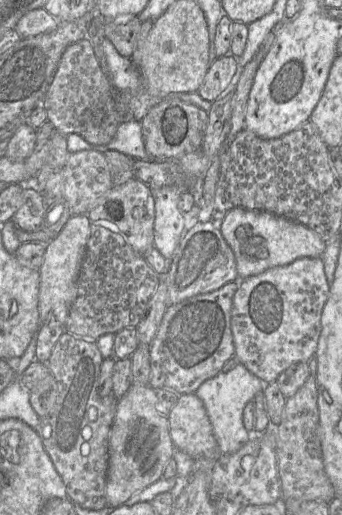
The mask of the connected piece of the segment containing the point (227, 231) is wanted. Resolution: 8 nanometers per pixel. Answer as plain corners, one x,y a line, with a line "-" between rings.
234,208
222,222
215,223
235,255
239,279
258,275
273,267
288,265
299,258
321,257
326,248
326,241
312,229
266,211

